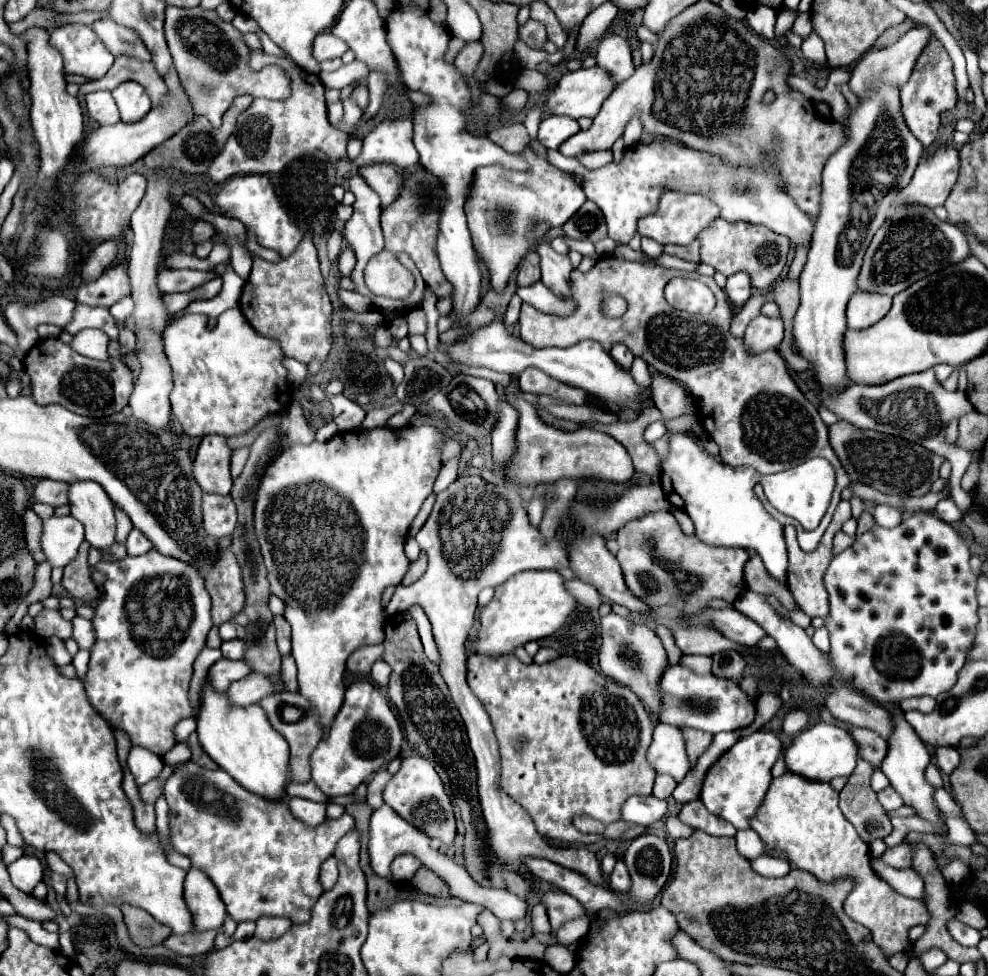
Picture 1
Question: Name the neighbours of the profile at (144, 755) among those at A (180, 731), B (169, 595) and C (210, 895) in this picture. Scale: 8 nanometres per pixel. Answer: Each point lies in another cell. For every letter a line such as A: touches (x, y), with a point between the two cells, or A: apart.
A: apart
B: touches (148, 749)
C: apart

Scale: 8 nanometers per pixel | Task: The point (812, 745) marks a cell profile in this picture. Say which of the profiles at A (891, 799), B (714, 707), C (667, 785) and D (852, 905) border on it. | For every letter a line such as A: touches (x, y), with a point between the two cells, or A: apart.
A: apart
B: apart
C: apart
D: touches (807, 777)

